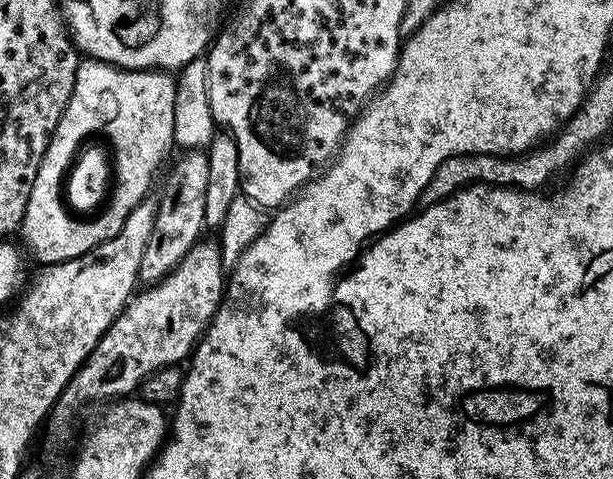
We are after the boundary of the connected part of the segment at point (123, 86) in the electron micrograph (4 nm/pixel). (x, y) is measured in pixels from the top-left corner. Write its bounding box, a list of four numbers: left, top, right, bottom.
[20,59,176,265]

